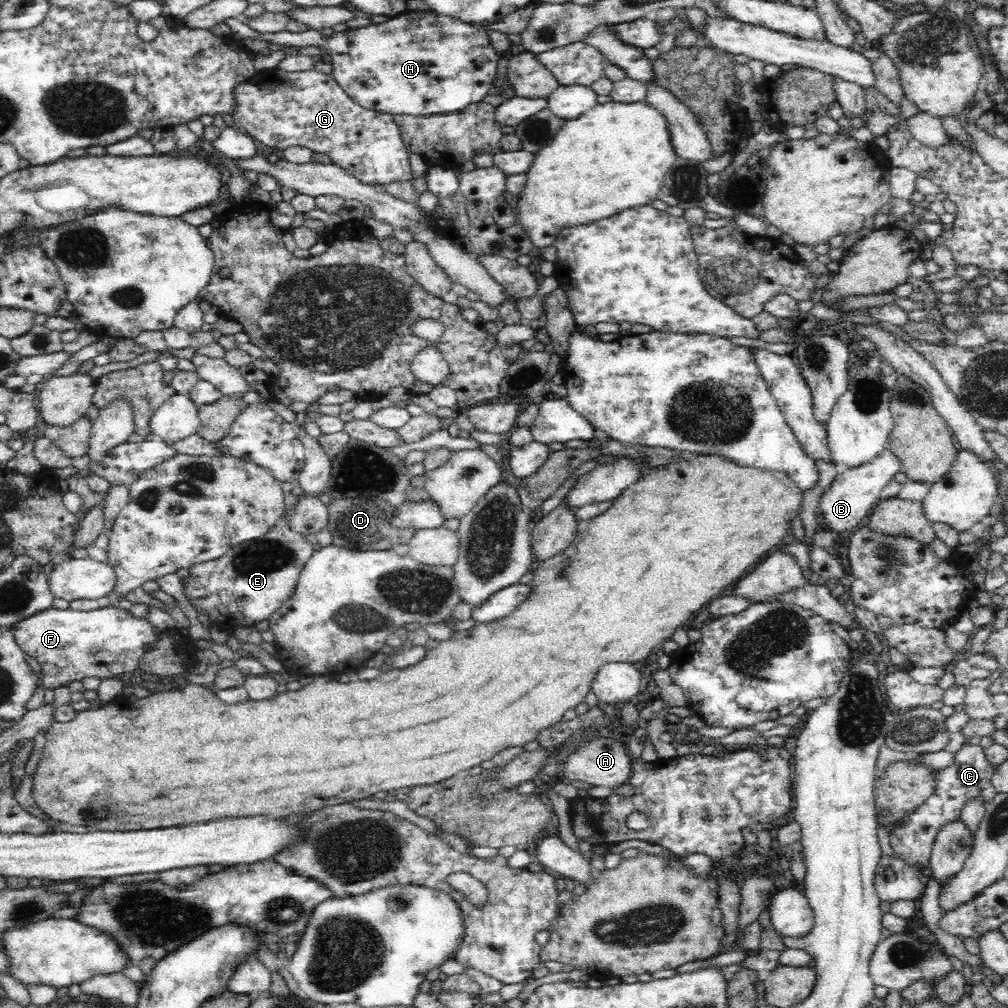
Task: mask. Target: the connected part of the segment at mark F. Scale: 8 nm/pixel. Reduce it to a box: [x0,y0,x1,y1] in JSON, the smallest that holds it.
[12,606,156,690]

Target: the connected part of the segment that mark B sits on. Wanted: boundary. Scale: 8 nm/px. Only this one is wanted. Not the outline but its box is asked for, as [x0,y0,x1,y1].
[818,449,900,534]

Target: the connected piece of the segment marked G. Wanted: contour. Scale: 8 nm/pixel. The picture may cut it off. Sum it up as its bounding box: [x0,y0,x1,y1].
[232,67,412,187]

